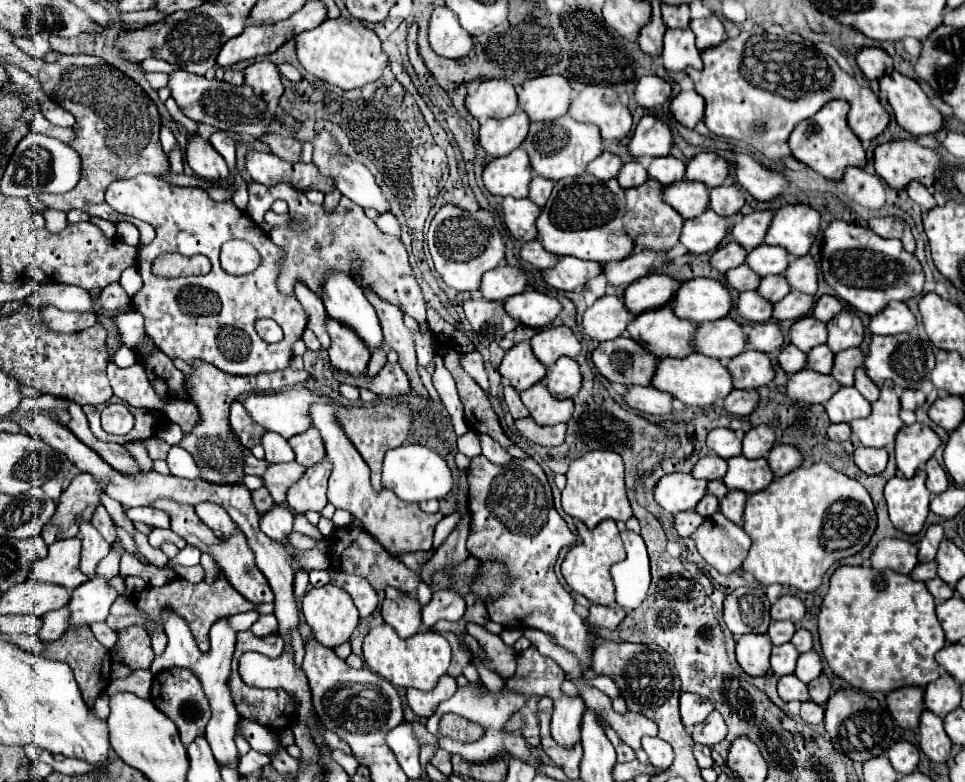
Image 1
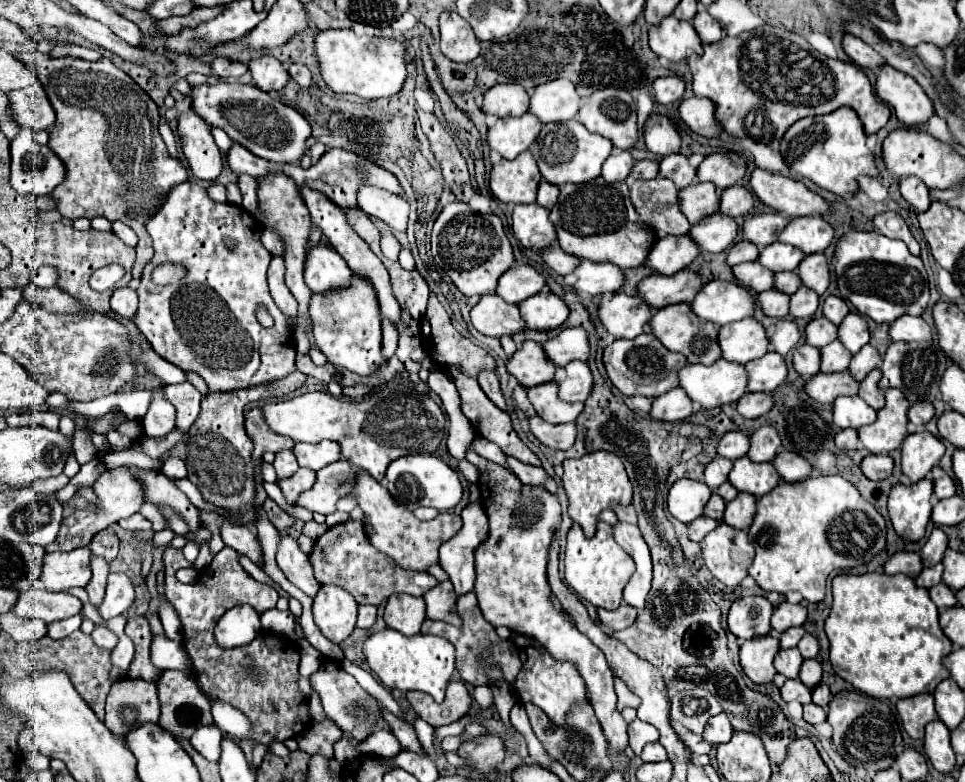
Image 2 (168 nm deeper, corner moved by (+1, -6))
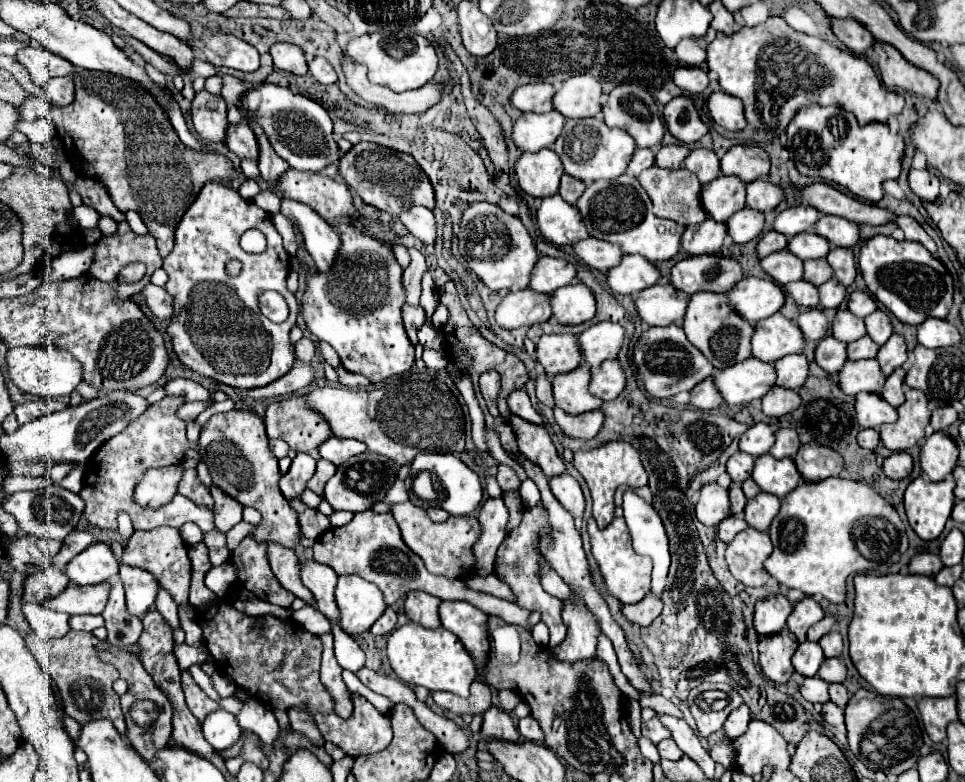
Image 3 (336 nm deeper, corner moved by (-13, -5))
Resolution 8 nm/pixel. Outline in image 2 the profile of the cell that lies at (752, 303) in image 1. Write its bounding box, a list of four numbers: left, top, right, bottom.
[758,289,790,317]

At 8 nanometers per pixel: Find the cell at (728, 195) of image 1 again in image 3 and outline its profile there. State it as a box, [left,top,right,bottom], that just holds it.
[746,180,782,212]

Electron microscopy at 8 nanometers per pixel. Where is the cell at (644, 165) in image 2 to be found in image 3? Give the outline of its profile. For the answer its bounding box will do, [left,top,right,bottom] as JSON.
[656,144,690,170]

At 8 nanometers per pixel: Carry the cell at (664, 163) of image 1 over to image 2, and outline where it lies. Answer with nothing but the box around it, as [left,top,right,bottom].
[660,153,696,189]

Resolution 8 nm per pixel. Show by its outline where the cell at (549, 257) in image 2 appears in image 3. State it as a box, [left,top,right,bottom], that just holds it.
[574,238,622,272]

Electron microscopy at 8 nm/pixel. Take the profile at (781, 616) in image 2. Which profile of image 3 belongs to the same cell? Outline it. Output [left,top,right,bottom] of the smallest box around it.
[786,596,824,642]

